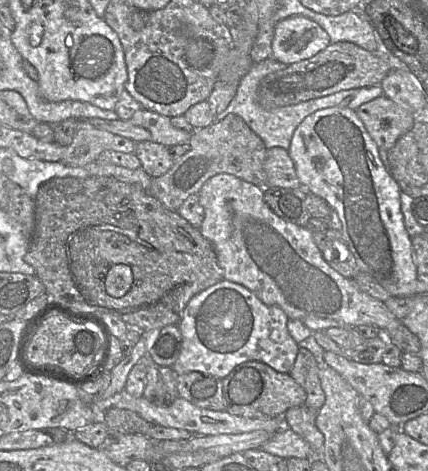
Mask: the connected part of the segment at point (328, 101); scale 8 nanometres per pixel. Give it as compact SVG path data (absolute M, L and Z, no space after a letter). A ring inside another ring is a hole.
M268 58L257 63L253 63L249 71L240 80L236 95L230 101L228 107L215 117L214 122L222 121L228 115L239 116L245 122L245 124L262 140L267 149L280 147L288 151L294 131L298 125L307 116L315 111L330 107L347 107L355 111L360 105L384 95L382 87L380 85L376 85L358 89L342 90L331 95L301 102L295 105L265 110L260 106L257 100L258 86L261 80L267 75L282 70L286 66L287 65L273 58Z

